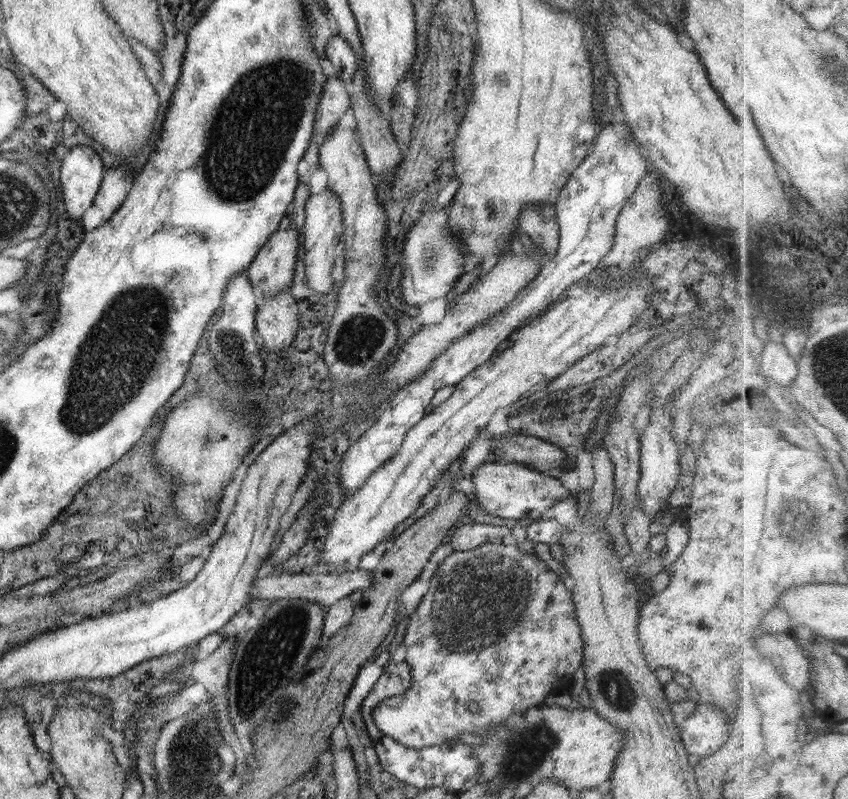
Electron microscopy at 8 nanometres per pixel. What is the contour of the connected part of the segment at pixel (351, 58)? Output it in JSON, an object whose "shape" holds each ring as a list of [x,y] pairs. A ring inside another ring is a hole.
{"shape":[[[334,36],[326,44],[324,60],[332,72],[344,82],[356,72],[356,53],[342,37]]]}

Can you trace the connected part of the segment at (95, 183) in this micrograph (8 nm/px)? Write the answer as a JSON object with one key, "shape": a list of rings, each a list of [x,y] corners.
{"shape":[[[86,146],[72,148],[64,157],[59,181],[64,192],[64,208],[76,226],[84,211],[92,206],[106,167],[101,156]]]}

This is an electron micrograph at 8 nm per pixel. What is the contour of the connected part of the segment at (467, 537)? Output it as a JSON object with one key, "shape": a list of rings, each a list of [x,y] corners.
{"shape":[[[466,522],[456,527],[448,545],[451,545],[456,551],[474,550],[477,546],[482,546],[484,542],[500,543],[507,540],[509,534],[507,528],[478,523],[468,524]]]}

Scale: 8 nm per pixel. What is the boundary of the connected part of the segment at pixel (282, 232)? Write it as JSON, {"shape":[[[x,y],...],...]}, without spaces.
{"shape":[[[291,223],[286,228],[280,227],[273,236],[270,236],[256,254],[256,258],[249,264],[248,278],[252,286],[260,290],[262,298],[275,296],[290,286],[300,250],[300,241],[295,230],[296,228]]]}

